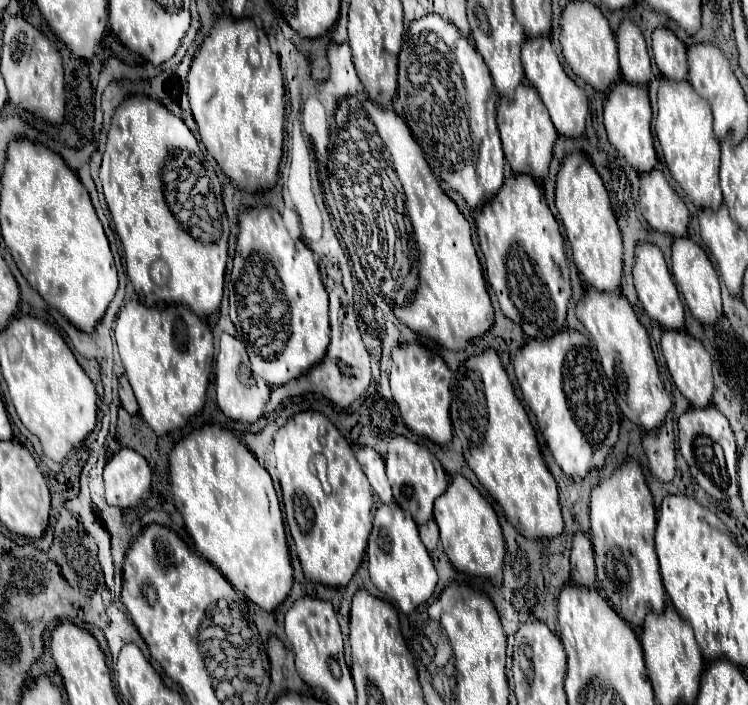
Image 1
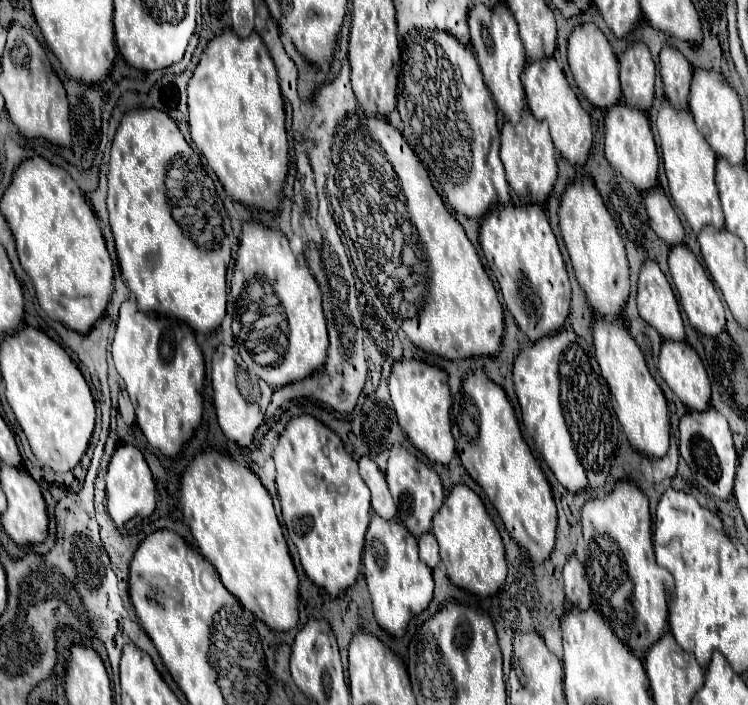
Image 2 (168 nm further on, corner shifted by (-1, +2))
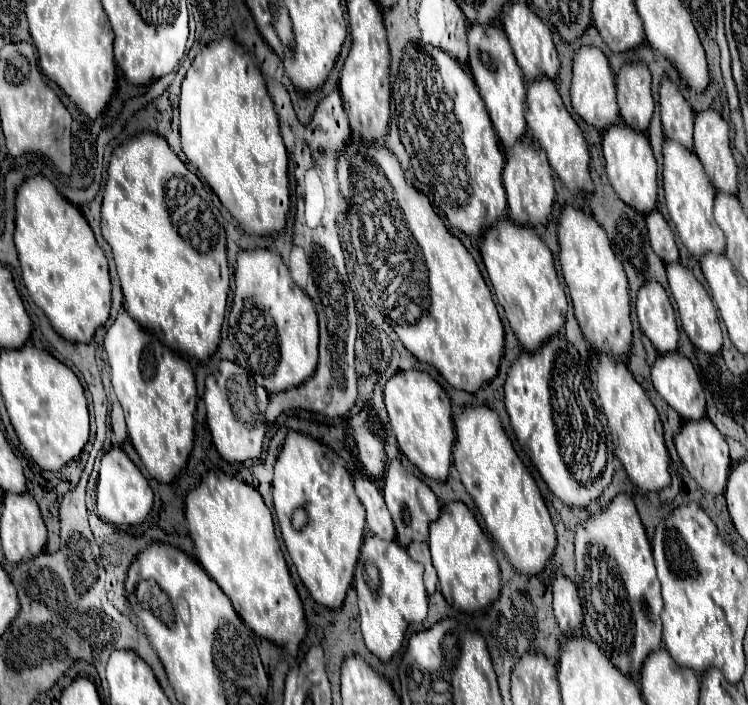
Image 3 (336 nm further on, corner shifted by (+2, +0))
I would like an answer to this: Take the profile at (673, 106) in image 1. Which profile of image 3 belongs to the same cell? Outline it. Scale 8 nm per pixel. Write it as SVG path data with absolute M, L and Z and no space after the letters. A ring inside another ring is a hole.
M664 140L662 146L662 156L664 156L664 196L666 196L666 206L670 212L670 220L674 222L684 246L688 248L688 252L696 258L700 258L704 252L722 252L726 248L726 240L724 234L718 226L718 222L714 222L714 196L716 190L710 182L710 178L706 176L700 158L696 156L696 152L688 150L686 146L682 146L676 140Z

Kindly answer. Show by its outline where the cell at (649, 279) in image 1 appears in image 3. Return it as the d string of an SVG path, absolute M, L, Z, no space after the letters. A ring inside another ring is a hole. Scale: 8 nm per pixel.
M646 282L638 290L636 314L642 332L652 340L660 354L674 352L678 348L678 326L670 298L660 282Z

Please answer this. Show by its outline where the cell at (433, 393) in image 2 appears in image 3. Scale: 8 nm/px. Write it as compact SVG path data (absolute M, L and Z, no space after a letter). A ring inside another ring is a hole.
M406 370L396 372L384 386L384 402L388 408L392 432L402 454L418 466L418 470L434 480L446 480L452 464L454 426L452 404L446 390L426 372Z

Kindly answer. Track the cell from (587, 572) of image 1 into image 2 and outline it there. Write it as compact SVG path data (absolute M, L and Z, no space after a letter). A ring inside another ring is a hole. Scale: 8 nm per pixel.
M571 556L563 568L563 586L565 586L565 596L567 600L579 608L587 610L591 608L591 590L589 590L589 580L585 576L583 564Z

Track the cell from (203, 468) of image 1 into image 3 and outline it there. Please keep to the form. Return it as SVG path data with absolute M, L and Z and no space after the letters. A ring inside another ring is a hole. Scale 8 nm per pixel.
M212 468L200 484L188 492L186 522L198 562L226 592L240 618L258 636L274 644L284 644L296 654L306 634L304 610L276 538L274 516L260 492L244 480Z

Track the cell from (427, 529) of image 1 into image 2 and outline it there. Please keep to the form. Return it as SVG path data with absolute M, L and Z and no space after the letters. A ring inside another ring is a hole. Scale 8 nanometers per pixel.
M427 532L419 538L419 558L429 568L435 568L439 564L439 546L437 546L437 540L431 532Z

